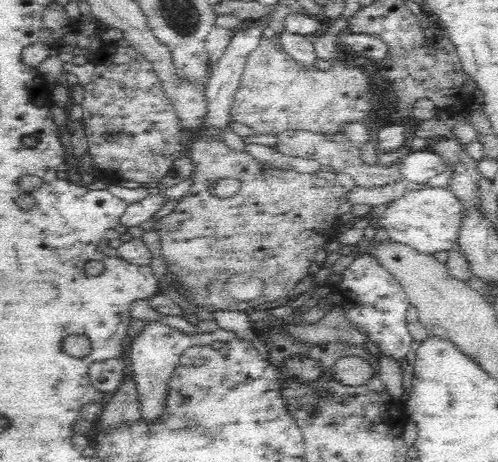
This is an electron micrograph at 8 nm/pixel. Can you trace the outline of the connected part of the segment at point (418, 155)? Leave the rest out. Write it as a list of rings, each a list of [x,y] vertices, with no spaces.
[[[419,150],[408,153],[399,165],[400,179],[424,184],[430,182],[434,176],[446,172],[446,165],[438,154],[430,150]]]

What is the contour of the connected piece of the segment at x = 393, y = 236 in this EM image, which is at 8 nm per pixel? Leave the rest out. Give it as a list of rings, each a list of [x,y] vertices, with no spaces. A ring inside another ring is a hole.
[[[446,187],[413,190],[391,202],[378,222],[392,241],[411,246],[419,253],[433,255],[456,248],[462,224],[462,203]]]

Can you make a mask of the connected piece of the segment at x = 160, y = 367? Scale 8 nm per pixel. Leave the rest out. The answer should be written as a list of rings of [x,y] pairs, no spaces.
[[[146,323],[144,331],[132,338],[126,355],[128,358],[128,371],[138,393],[140,403],[140,420],[152,425],[158,424],[165,415],[167,407],[167,396],[170,390],[170,379],[174,369],[178,366],[180,357],[188,348],[196,345],[212,345],[214,342],[225,342],[237,338],[235,332],[217,329],[215,332],[203,333],[200,330],[194,334],[186,334],[182,331],[162,325],[162,323]]]

